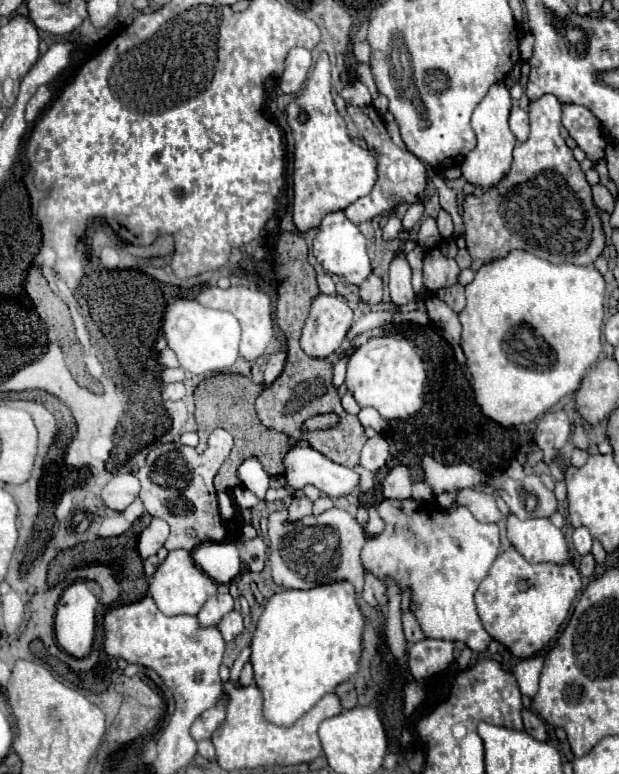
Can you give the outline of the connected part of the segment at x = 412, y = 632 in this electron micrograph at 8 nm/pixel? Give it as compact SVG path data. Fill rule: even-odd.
M410 611L402 615L402 625L404 625L404 635L406 635L406 641L408 643L418 643L418 641L426 639L426 635L422 633L418 621L414 619L414 615Z

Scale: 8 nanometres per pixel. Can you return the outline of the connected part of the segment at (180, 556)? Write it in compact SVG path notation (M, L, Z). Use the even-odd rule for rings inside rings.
M174 549L168 553L168 557L158 565L148 593L154 597L158 609L164 615L180 615L180 613L188 613L188 615L196 615L200 611L200 607L206 603L206 599L210 595L216 595L216 581L212 581L192 559L192 553L186 549Z

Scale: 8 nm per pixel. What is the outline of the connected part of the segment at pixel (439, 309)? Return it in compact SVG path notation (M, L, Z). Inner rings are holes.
M428 297L426 299L426 309L428 309L430 321L442 329L444 337L450 343L458 345L460 343L460 321L458 321L458 315L444 301L440 301L438 297Z

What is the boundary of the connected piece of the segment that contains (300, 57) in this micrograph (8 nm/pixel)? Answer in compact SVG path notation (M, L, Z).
M302 47L292 49L286 59L286 71L280 79L280 89L288 95L298 93L308 77L310 65L312 65L312 53L308 49L302 49Z

